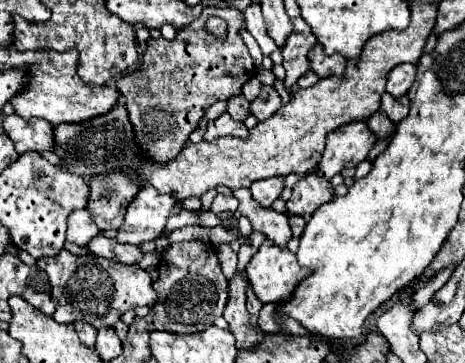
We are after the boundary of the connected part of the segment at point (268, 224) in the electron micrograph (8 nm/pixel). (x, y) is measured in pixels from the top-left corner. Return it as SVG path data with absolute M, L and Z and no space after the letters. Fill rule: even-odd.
M234 189L232 193L240 201L238 211L252 223L254 231L264 233L278 247L286 247L292 237L288 217L284 213L276 213L272 207L260 207L260 203L252 199L250 189Z

